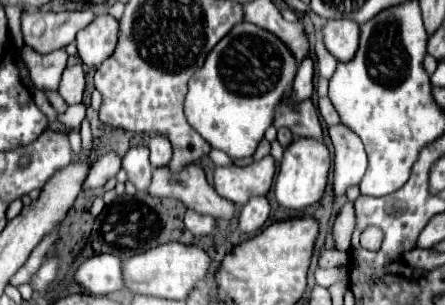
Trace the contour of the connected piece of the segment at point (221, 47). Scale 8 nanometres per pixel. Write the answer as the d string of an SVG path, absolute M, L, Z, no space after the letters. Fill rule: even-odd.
M242 22L242 24L234 26L216 44L216 48L212 48L212 52L206 56L204 64L196 70L196 74L188 82L188 92L184 98L186 120L212 148L226 152L230 158L252 156L258 142L264 138L266 128L272 124L274 106L280 102L282 94L292 84L296 70L298 70L296 60L282 40L278 40L274 34L258 28L256 24Z

